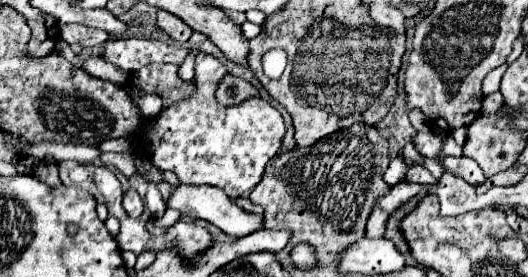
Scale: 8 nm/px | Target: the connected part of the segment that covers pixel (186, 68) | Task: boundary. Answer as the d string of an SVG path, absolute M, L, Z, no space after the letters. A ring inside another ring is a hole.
M197 49L192 50L191 53L184 60L182 65L180 66L178 74L180 78L182 78L182 80L186 80L188 82L193 79L194 63L195 63L195 58L198 53L199 53L199 50Z

